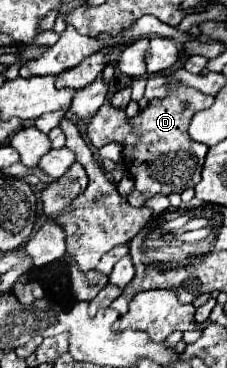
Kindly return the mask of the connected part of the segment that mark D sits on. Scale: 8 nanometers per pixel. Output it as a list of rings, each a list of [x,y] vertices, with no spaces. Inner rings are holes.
[[[171,81],[169,97],[151,99],[147,107],[141,109],[135,117],[127,117],[123,109],[115,109],[109,99],[101,105],[97,115],[93,115],[87,125],[87,137],[91,145],[97,149],[107,145],[109,133],[113,133],[113,141],[123,145],[123,165],[127,167],[129,177],[135,181],[135,187],[127,197],[133,207],[141,207],[155,193],[181,193],[189,187],[193,189],[201,181],[201,169],[209,147],[205,143],[193,141],[187,129],[193,115],[207,109],[211,103],[211,95]]]

